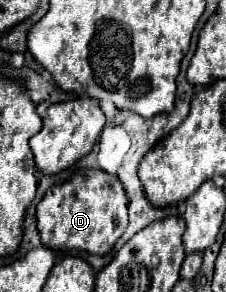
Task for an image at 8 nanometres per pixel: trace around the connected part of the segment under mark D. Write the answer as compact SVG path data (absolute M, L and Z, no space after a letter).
M86 168L84 174L76 174L64 184L52 186L42 202L36 206L36 220L38 220L38 232L42 238L42 244L52 250L86 250L90 254L106 254L112 250L114 242L124 234L128 226L128 198L122 188L122 182L116 176L106 174L104 170Z

